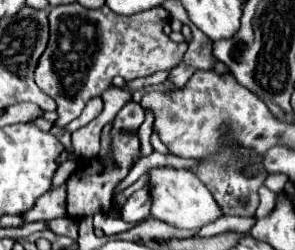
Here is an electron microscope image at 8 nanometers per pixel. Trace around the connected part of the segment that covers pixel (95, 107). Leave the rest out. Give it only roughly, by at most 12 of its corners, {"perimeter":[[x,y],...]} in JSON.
{"perimeter":[[94,97],[86,103],[80,117],[66,125],[66,131],[88,125],[102,111],[102,99]]}

